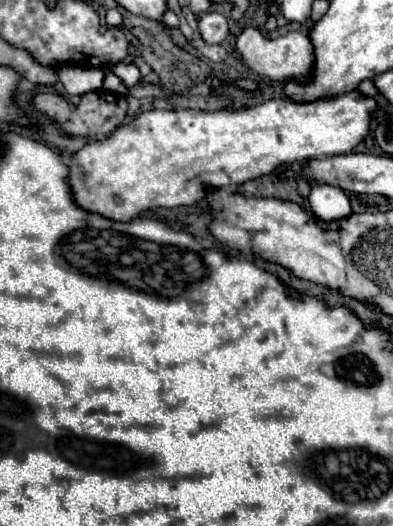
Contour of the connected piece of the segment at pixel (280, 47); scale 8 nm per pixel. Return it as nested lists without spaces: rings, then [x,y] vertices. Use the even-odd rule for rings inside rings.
[[[246,27],[238,39],[236,39],[236,47],[234,47],[234,57],[246,65],[254,75],[258,77],[270,77],[276,81],[286,81],[286,79],[308,79],[312,65],[314,65],[314,57],[312,57],[312,45],[308,41],[308,31],[290,31],[288,35],[276,37],[276,39],[268,39],[266,35],[260,33],[260,29],[256,27]]]

